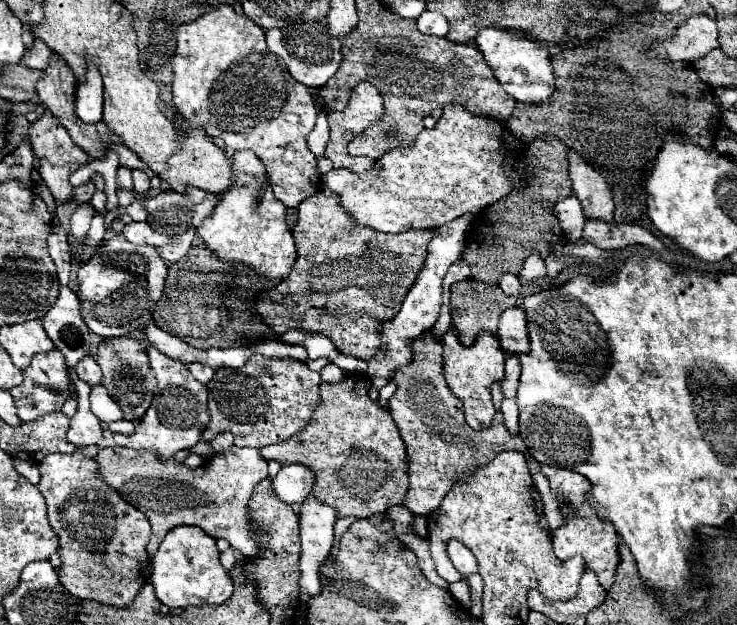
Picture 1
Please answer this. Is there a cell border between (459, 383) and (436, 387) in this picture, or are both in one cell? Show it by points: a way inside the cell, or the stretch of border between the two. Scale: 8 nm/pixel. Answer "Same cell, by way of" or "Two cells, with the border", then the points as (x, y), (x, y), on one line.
Two cells, with the border (442, 346), (444, 376), (450, 390), (463, 404), (466, 422)

